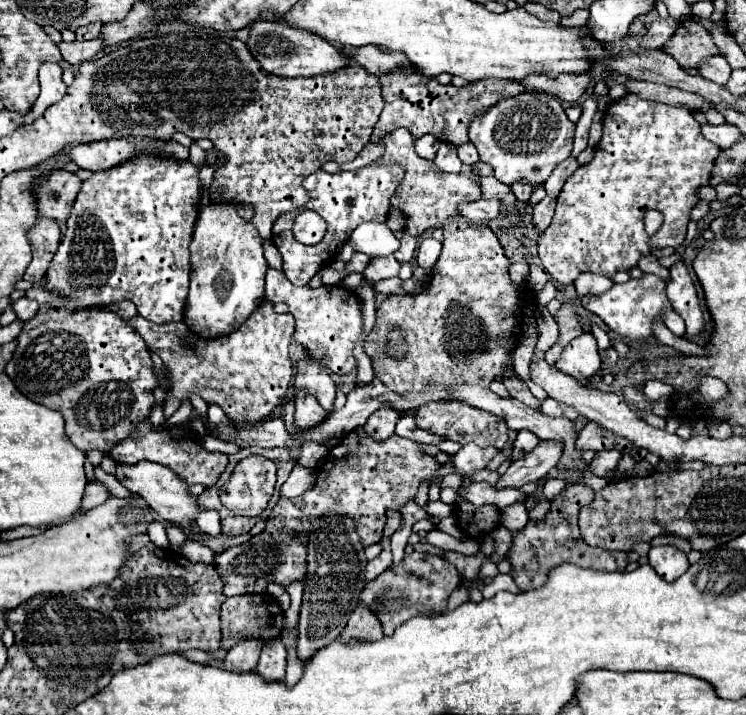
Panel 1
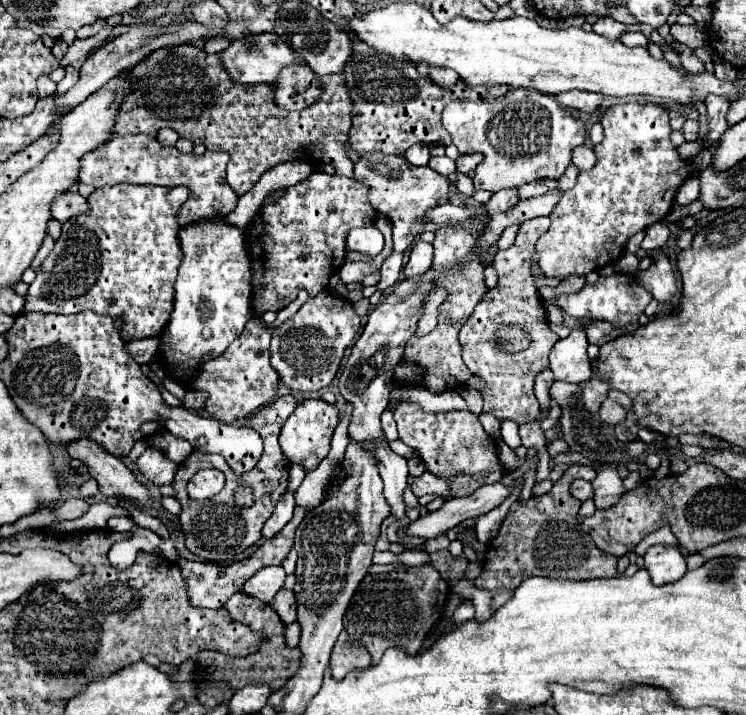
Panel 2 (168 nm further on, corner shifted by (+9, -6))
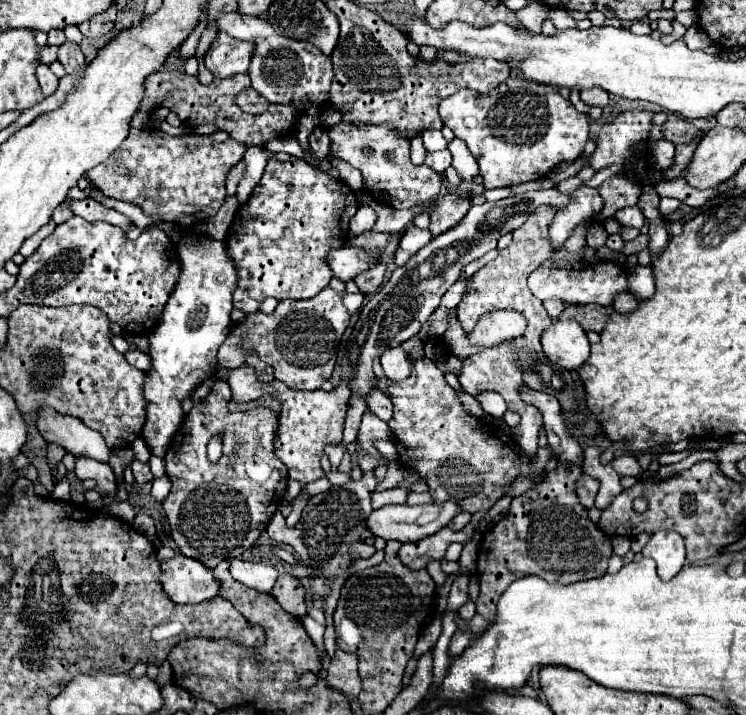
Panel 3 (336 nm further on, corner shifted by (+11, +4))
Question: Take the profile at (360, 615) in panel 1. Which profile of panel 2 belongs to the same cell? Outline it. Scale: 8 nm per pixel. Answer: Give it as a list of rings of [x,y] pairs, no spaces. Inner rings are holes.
[[[342,631],[334,649],[332,649],[332,657],[330,657],[332,677],[342,679],[348,671],[362,669],[368,665],[370,665],[368,649],[362,643],[354,641],[346,631]]]

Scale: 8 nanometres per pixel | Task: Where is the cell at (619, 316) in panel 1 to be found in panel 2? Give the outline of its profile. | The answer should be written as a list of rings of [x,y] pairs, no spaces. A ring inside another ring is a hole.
[[[616,273],[612,277],[600,277],[594,285],[586,283],[586,287],[578,293],[556,295],[552,299],[552,303],[556,303],[564,313],[568,313],[576,319],[584,319],[584,315],[586,315],[588,321],[608,321],[616,329],[638,323],[638,317],[644,313],[644,309],[650,301],[652,301],[652,295],[634,277],[620,275],[620,273]]]

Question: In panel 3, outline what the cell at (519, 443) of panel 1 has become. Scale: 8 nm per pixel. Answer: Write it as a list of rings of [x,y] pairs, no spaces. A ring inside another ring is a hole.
[[[490,391],[490,393],[478,393],[476,395],[476,401],[480,403],[480,407],[488,413],[488,415],[492,415],[492,417],[496,417],[496,419],[502,419],[502,415],[506,413],[506,403],[504,403],[504,399],[498,395],[498,393],[494,393],[494,391]]]

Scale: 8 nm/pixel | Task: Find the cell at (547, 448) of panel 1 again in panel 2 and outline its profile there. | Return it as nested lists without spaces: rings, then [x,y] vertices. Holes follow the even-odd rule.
[[[500,481],[492,485],[482,485],[472,495],[450,499],[438,511],[416,519],[414,523],[408,525],[406,533],[422,539],[432,539],[440,533],[446,533],[448,529],[456,527],[466,519],[472,519],[476,515],[488,513],[490,509],[498,507],[506,497],[512,495],[514,489],[516,489],[516,481],[512,481],[510,485],[504,485]]]

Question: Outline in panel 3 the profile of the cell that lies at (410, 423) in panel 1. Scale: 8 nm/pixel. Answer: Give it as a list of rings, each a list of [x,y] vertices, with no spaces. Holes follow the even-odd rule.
[[[372,389],[366,399],[368,399],[368,409],[382,421],[388,421],[392,417],[392,401],[380,389]]]

